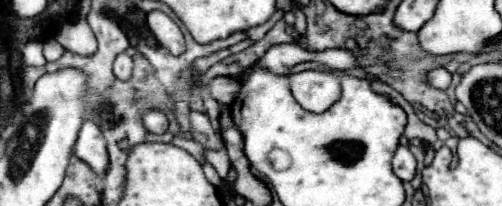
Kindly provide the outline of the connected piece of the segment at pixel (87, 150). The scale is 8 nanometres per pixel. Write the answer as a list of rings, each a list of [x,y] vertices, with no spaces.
[[[86,120],[74,144],[74,154],[84,160],[96,174],[104,174],[108,168],[108,152],[102,130],[94,120]]]

